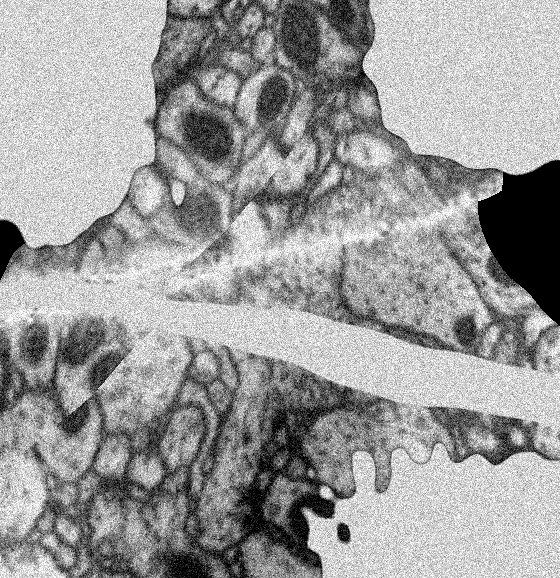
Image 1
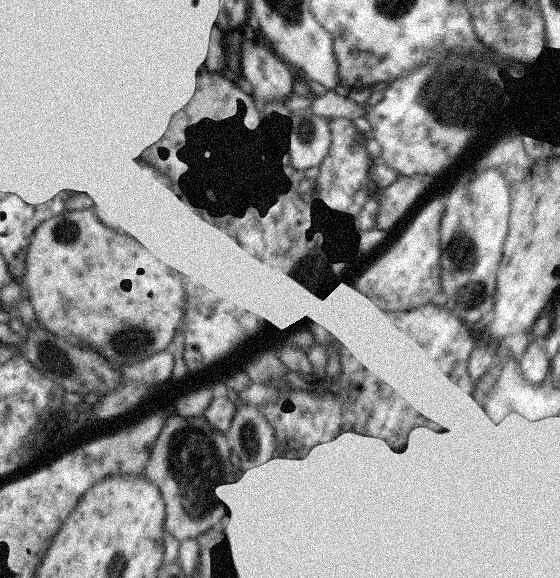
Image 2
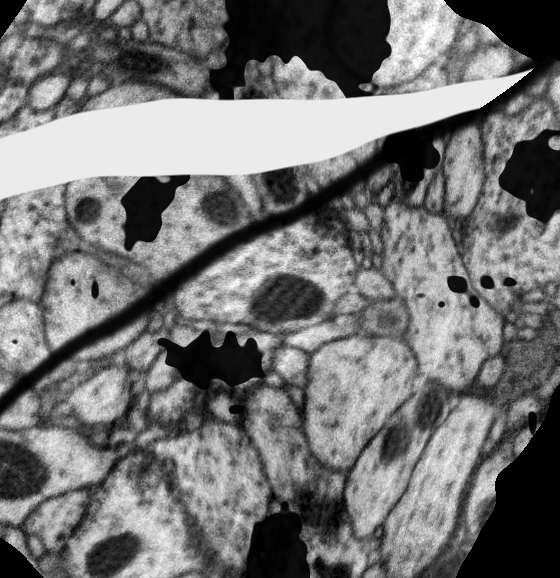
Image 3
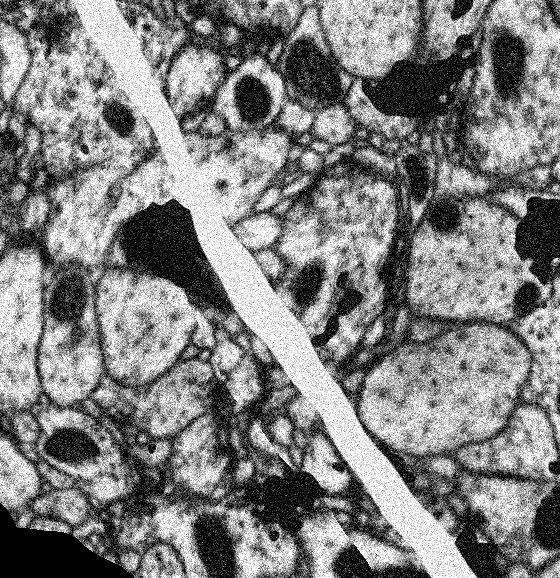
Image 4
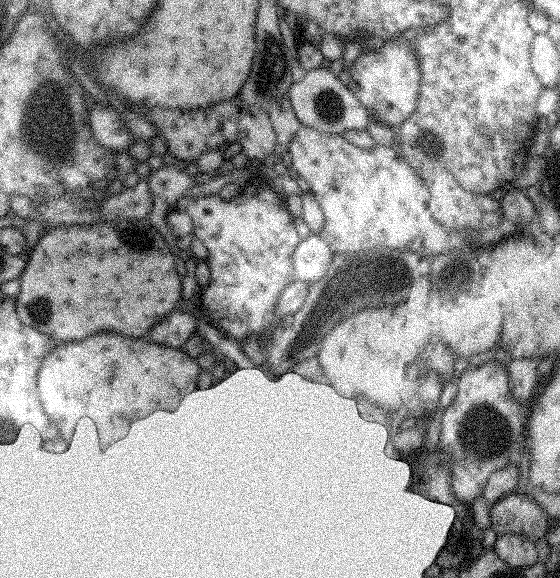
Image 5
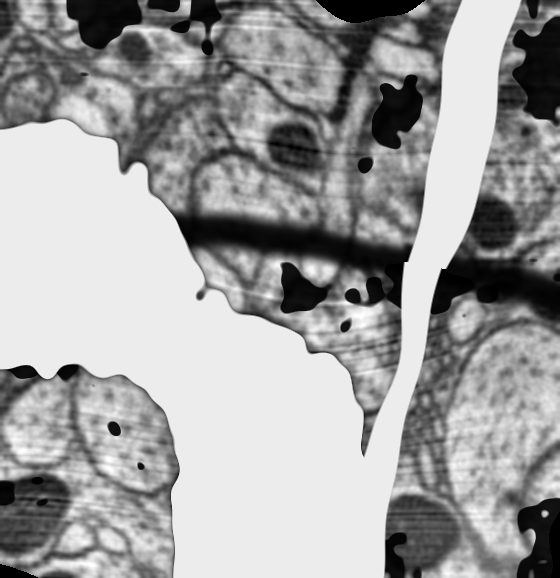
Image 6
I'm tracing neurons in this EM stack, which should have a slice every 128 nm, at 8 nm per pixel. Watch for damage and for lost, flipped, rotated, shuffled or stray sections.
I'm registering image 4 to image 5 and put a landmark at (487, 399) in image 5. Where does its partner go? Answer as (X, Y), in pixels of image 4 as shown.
(55, 423)

